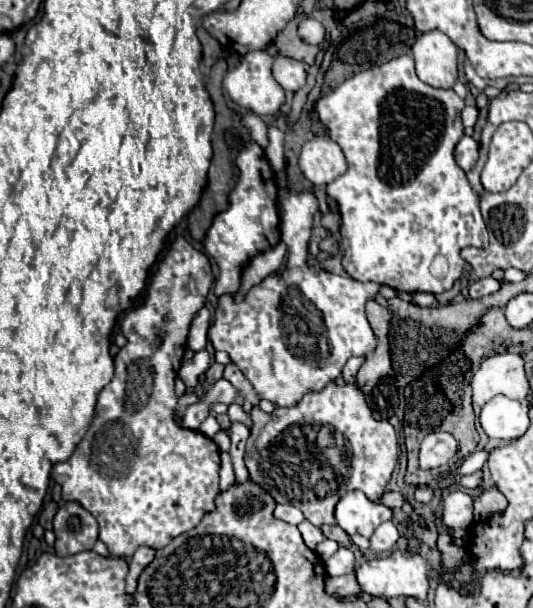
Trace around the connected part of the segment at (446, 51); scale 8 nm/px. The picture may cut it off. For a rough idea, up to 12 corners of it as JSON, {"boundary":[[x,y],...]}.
{"boundary":[[441,31],[413,43],[417,75],[431,87],[457,81],[457,47]]}

